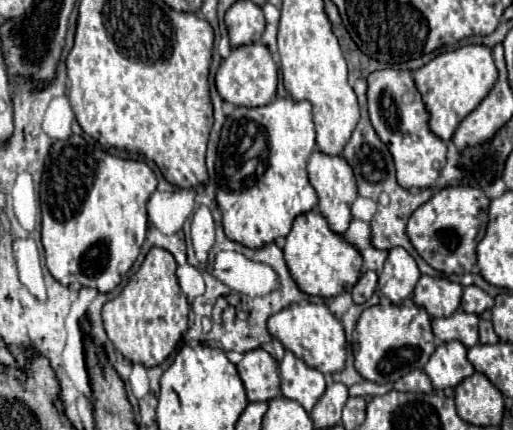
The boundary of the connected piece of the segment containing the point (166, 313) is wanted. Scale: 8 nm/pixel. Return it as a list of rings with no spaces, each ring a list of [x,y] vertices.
[[[151,248],[141,268],[133,274],[121,294],[103,306],[103,324],[115,350],[131,362],[159,366],[187,332],[189,302],[175,276],[175,258],[163,248]]]

